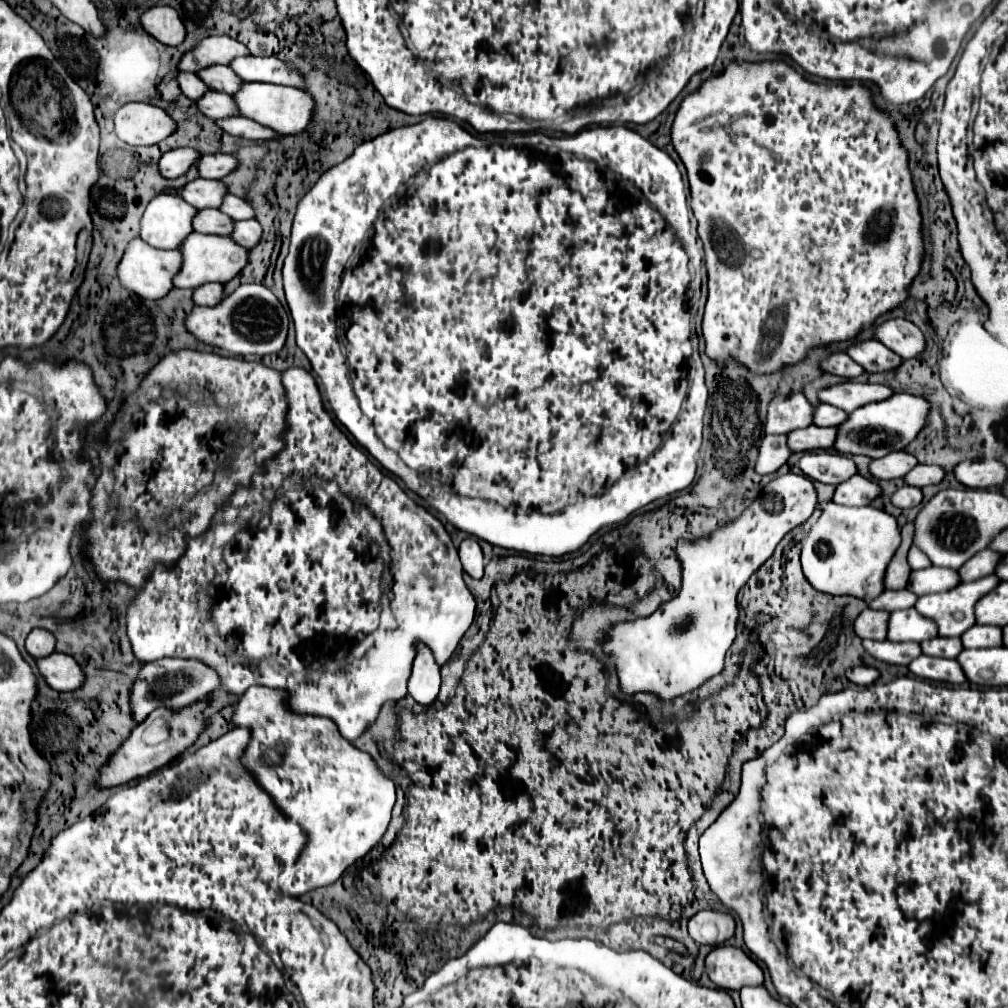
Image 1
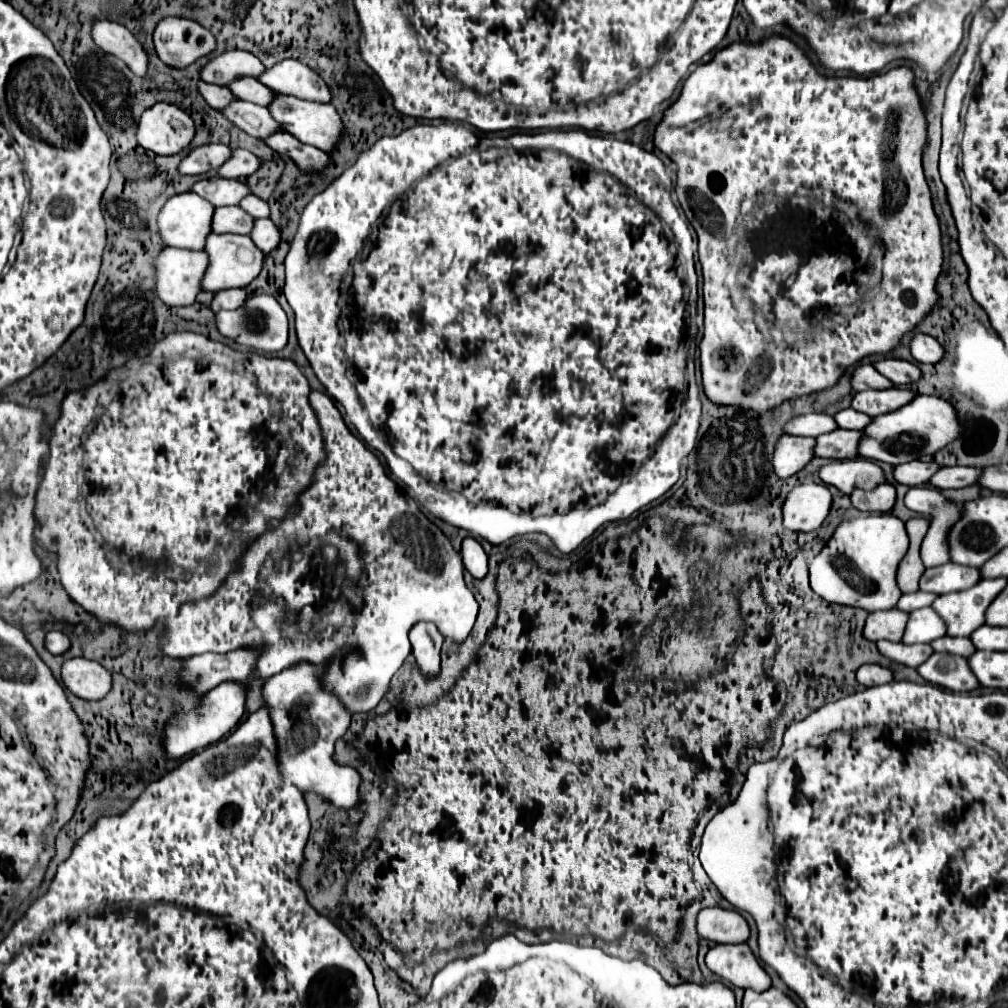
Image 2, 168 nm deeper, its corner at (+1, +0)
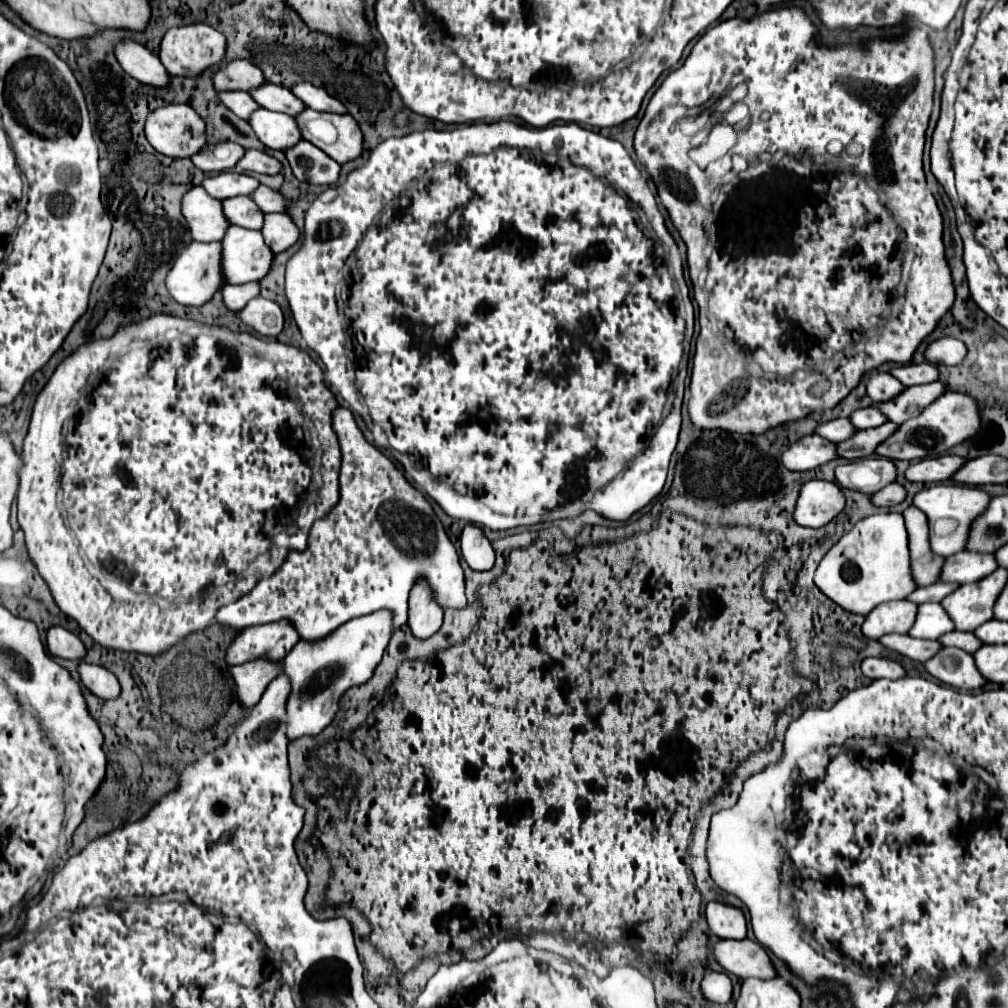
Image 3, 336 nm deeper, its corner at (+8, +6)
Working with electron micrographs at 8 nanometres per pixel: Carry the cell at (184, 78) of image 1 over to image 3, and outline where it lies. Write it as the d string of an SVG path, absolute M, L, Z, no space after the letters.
M230 90L230 92L218 92L220 94L220 102L224 102L224 106L228 106L228 110L232 110L236 116L248 120L248 116L260 108L248 92L242 90Z

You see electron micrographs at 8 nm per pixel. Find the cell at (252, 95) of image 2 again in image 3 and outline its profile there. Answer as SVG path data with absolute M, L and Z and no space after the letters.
M264 82L264 86L258 86L258 90L252 90L250 96L254 98L256 104L274 112L284 112L294 116L294 114L300 114L300 110L304 110L304 104L288 88L272 82Z

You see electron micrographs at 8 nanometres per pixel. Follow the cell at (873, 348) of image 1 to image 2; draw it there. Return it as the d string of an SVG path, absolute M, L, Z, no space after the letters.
M885 358L873 364L885 378L889 378L893 384L897 386L905 386L905 384L913 384L921 380L921 370L917 364L905 362L905 360L895 360L895 358Z

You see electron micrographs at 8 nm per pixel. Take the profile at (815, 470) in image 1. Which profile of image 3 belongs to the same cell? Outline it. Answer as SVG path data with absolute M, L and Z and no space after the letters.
M860 458L848 464L840 464L834 470L836 482L842 488L858 490L862 494L874 494L886 484L894 482L896 468L888 458Z

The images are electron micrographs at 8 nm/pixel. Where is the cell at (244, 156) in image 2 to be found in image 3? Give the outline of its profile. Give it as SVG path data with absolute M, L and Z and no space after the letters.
M246 150L244 158L240 158L236 168L258 172L258 174L278 174L282 170L278 160L274 160L272 156L268 156L266 152L260 152L260 150Z

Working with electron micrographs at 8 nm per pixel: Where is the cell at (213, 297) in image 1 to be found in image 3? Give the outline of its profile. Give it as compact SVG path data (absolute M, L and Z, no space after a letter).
M248 282L248 284L240 284L240 286L232 286L226 284L220 292L222 292L222 302L228 310L242 310L252 298L258 296L258 282Z

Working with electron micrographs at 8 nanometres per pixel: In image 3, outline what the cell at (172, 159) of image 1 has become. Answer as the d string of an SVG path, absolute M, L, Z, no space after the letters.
M218 142L204 146L204 150L196 152L190 160L196 168L204 172L222 172L234 168L242 156L244 156L244 148L240 144Z

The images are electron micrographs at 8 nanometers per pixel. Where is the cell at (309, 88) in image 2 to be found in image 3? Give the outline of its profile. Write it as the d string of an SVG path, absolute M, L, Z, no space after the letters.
M298 82L290 86L292 94L296 94L296 98L300 98L308 108L312 110L320 110L320 112L338 112L344 114L346 108L342 106L340 100L332 98L324 88L318 88L310 82Z

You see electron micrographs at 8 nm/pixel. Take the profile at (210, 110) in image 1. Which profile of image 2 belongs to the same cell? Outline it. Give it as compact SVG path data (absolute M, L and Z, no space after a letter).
M237 100L237 104L229 104L223 114L235 124L239 126L243 132L247 132L253 138L265 140L271 134L283 132L283 128L279 126L279 122L271 116L271 112L263 106L245 102L245 100Z

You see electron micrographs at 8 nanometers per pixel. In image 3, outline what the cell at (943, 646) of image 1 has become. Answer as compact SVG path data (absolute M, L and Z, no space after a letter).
M952 630L948 634L942 634L938 638L938 642L942 646L956 646L956 648L962 648L966 650L968 654L974 654L982 644L980 640L976 640L976 636L972 632L958 632L958 630Z

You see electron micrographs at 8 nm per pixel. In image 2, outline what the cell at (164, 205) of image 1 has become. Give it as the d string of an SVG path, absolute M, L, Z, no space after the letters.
M195 192L173 196L159 214L159 232L167 246L203 250L211 234L215 206Z

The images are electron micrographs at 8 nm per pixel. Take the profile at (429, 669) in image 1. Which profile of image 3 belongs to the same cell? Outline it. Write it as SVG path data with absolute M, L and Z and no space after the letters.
M418 582L414 590L410 592L410 604L408 604L408 626L412 634L420 640L426 640L434 636L442 626L442 610L432 600L432 592L424 582Z

